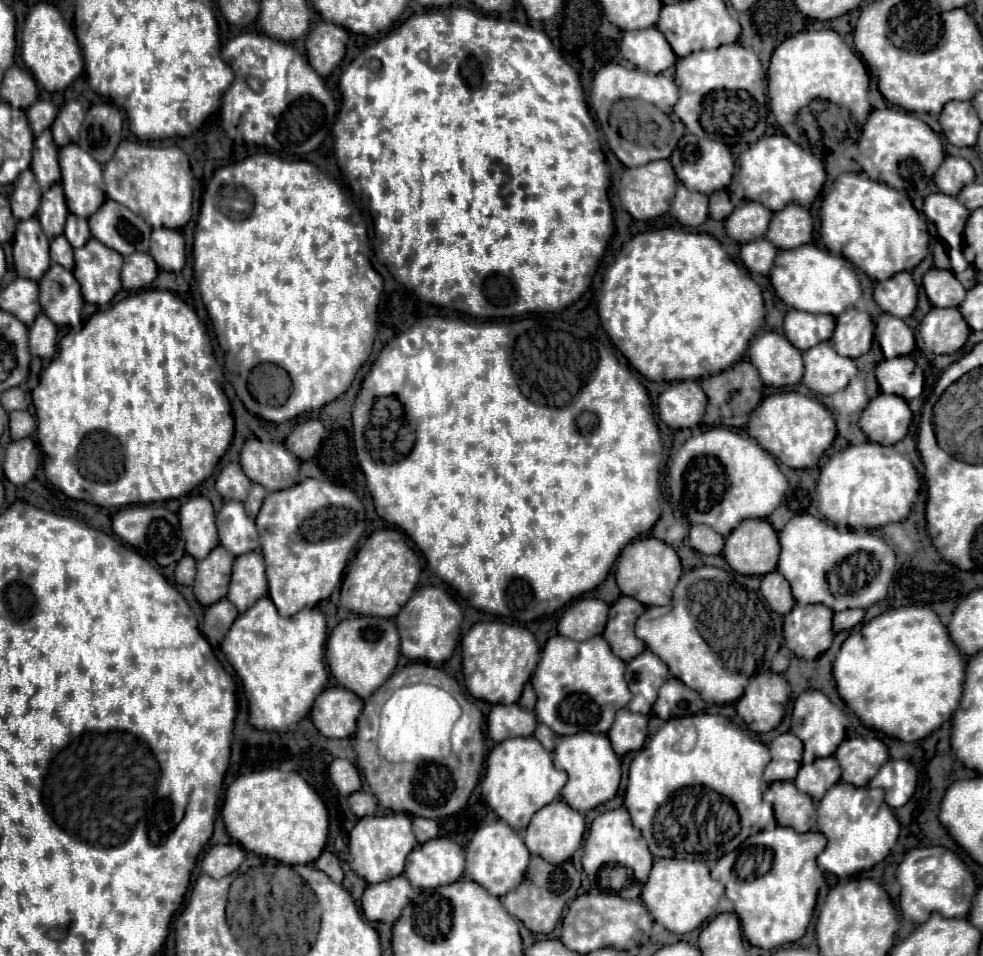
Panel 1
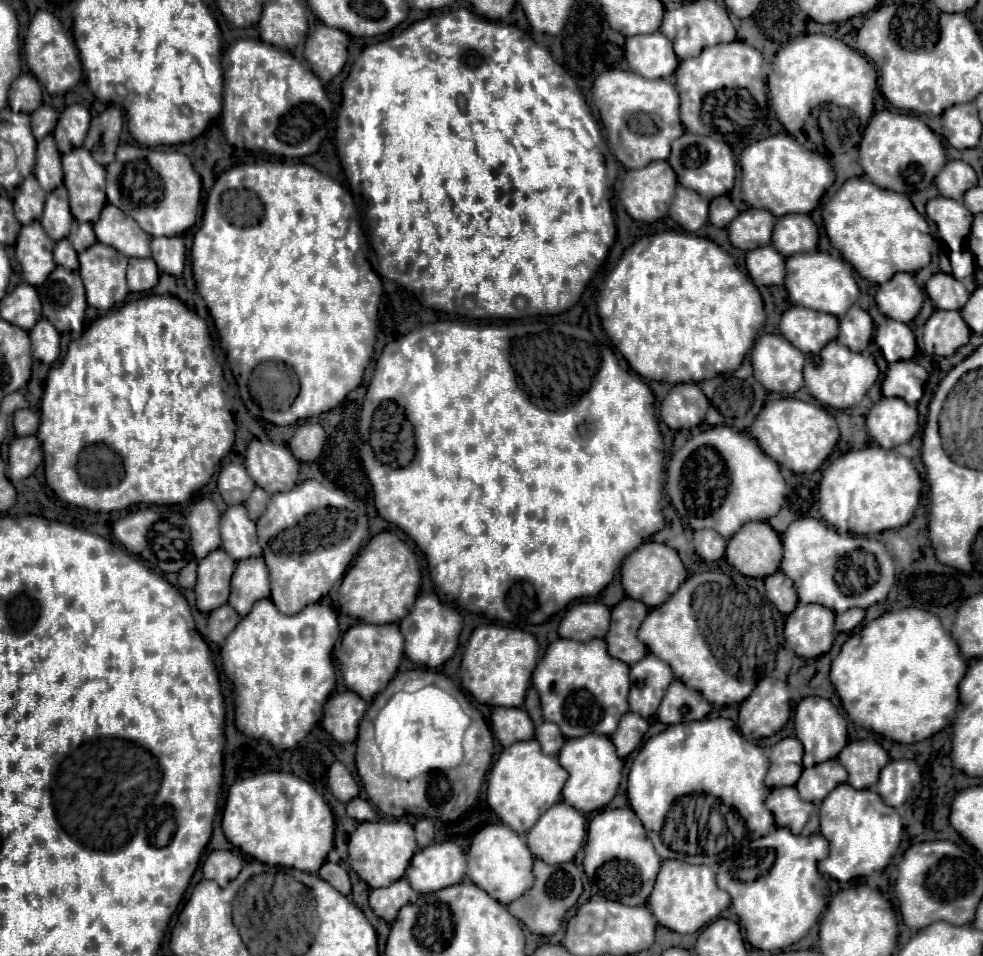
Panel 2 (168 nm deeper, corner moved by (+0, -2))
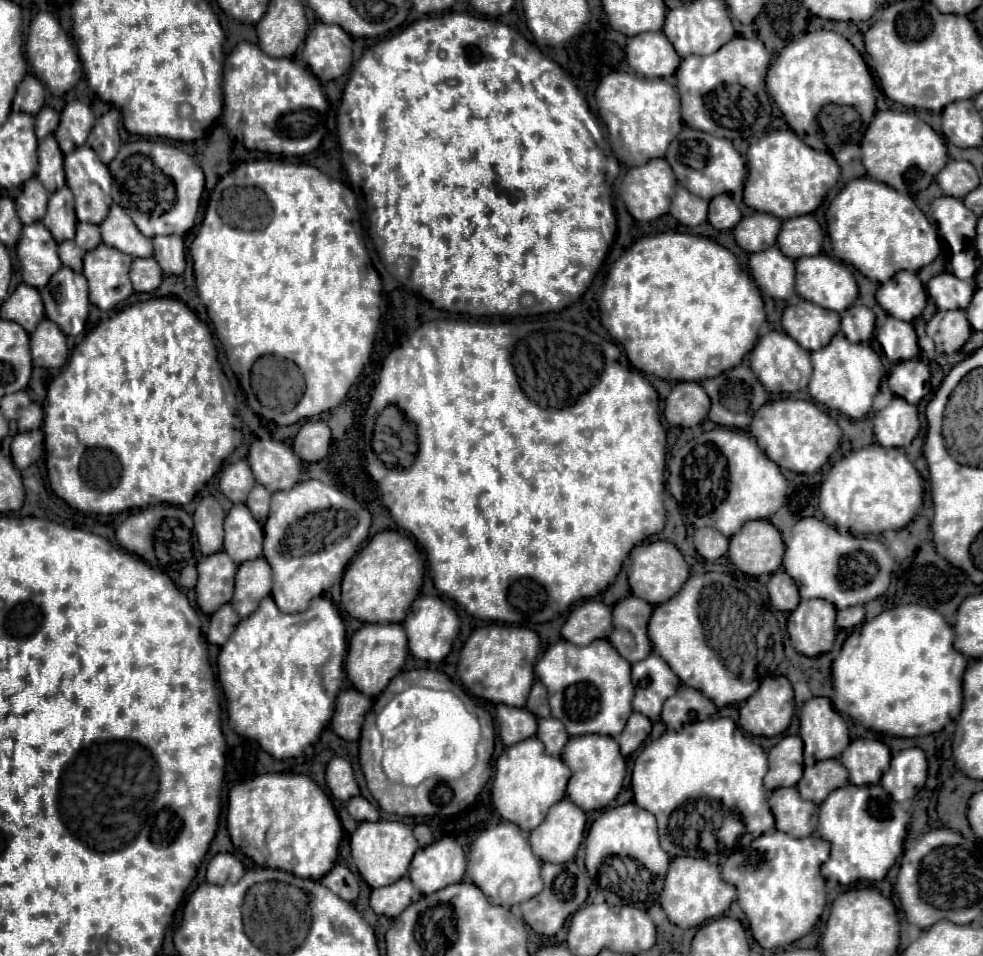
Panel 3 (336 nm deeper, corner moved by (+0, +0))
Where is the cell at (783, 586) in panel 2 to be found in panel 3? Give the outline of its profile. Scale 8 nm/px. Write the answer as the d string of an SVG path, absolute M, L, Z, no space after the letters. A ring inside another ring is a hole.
M779 568L769 584L767 584L767 590L769 590L769 600L773 602L773 606L781 612L791 612L797 608L799 604L799 592L797 592L797 584L793 582L793 578L789 578L789 574L785 574L783 568Z

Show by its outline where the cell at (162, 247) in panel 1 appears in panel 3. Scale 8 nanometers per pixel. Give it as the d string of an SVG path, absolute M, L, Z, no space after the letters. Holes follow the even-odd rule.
M157 236L153 238L153 248L163 274L183 274L186 254L181 236Z

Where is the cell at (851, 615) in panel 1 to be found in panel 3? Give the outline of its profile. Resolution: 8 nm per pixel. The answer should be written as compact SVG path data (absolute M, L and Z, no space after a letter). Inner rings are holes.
M851 606L845 610L837 612L837 626L839 628L853 628L861 624L865 618L865 608L863 606Z

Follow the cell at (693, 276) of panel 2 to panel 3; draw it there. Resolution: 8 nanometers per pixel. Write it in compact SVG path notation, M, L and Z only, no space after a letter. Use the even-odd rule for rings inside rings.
M672 230L645 236L625 250L609 270L599 310L603 326L613 341L623 346L631 366L671 382L701 382L737 366L753 350L759 328L765 322L757 284L727 248L710 238Z

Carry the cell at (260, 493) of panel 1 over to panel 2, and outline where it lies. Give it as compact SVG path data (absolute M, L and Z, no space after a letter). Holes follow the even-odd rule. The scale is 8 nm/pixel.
M255 488L253 492L251 492L251 496L249 496L249 500L245 502L245 506L247 506L247 512L249 512L249 518L251 520L259 520L259 516L265 512L265 508L267 508L267 502L269 502L269 494L263 490L263 488Z

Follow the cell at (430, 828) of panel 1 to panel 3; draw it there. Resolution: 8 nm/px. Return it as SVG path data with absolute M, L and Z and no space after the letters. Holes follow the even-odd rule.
M417 824L413 828L413 834L415 834L419 846L429 846L433 842L433 834L431 834L431 830L429 830L427 824Z

